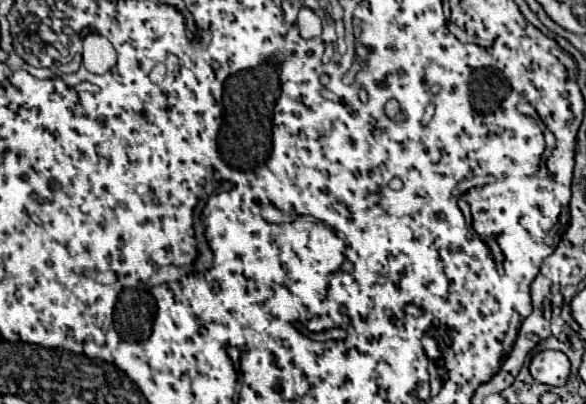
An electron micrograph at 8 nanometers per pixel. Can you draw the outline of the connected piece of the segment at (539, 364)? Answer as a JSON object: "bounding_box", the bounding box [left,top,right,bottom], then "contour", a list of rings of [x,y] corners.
{"bounding_box":[530,351,570,387],"contour":[[[540,351],[530,363],[530,373],[536,381],[552,387],[560,387],[570,377],[570,361],[562,351]]]}

